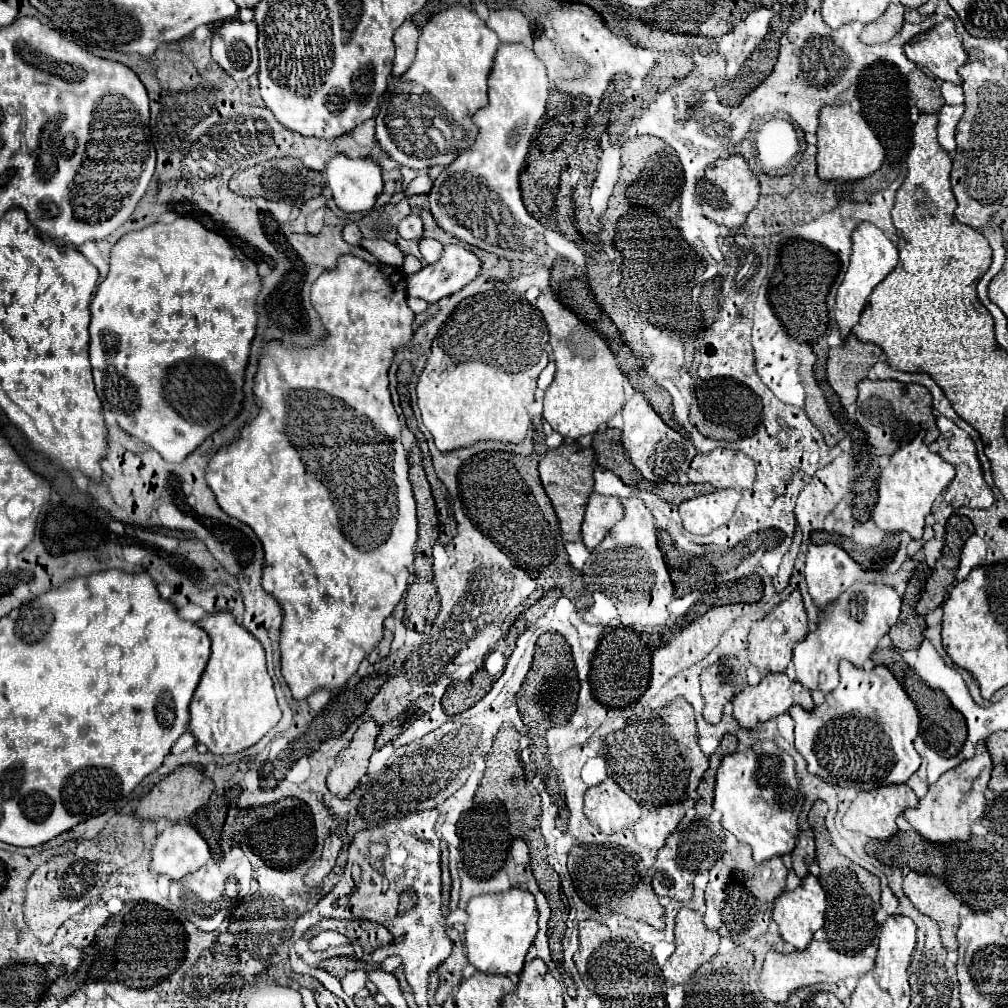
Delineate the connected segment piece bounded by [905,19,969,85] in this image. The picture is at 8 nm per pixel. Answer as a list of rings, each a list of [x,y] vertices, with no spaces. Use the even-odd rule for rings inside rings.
[[[945,19],[917,41],[905,45],[905,53],[911,61],[915,61],[915,65],[925,67],[935,79],[961,85],[957,69],[965,65],[969,57],[951,19]]]

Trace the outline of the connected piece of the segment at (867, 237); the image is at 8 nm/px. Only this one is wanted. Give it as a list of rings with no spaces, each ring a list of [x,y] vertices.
[[[861,223],[855,231],[853,231],[853,255],[851,255],[851,265],[845,273],[845,279],[841,281],[839,289],[837,289],[837,303],[835,303],[835,321],[841,329],[841,337],[847,337],[849,331],[853,329],[853,325],[859,323],[859,315],[865,309],[867,297],[871,295],[873,287],[877,283],[881,283],[885,279],[885,275],[889,275],[897,261],[897,247],[885,237],[885,233],[877,227],[873,227],[871,223]]]

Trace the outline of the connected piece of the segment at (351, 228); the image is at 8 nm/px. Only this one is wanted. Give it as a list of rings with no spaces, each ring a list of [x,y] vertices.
[[[347,225],[343,229],[343,239],[351,245],[351,247],[361,247],[361,231],[357,229],[357,225]]]

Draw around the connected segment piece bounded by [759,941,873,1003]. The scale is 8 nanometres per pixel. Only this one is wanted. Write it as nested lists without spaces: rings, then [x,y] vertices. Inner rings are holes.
[[[811,941],[805,951],[793,951],[789,955],[775,953],[775,951],[769,953],[763,963],[763,969],[761,969],[759,987],[767,999],[771,999],[775,1003],[785,1003],[789,999],[789,995],[793,991],[799,991],[801,987],[817,985],[817,983],[837,983],[847,977],[861,977],[871,969],[873,969],[873,963],[863,953],[845,955],[845,953],[833,951],[829,947],[829,943],[825,943],[825,941]],[[795,961],[797,961],[797,967],[795,967]]]

